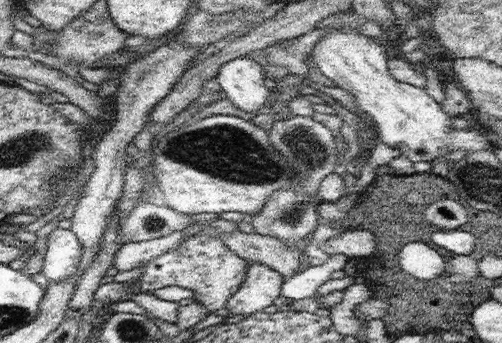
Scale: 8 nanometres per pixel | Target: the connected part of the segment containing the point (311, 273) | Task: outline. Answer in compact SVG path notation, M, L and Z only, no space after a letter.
M331 254L324 264L309 265L302 272L294 273L285 279L281 295L294 300L314 297L316 290L331 278L333 272L342 271L349 259L345 254Z

